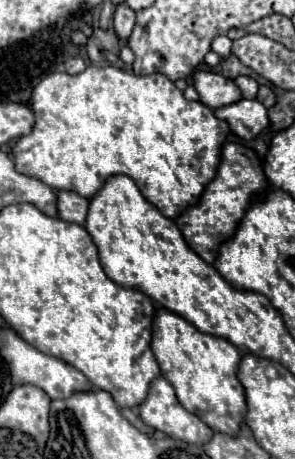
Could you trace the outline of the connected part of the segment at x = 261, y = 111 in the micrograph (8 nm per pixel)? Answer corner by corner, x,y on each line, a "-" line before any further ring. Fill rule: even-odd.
238,100
234,104
216,108
214,114
224,120
230,130
240,136
242,140
256,138
266,126
268,126
268,114
266,106
260,100

